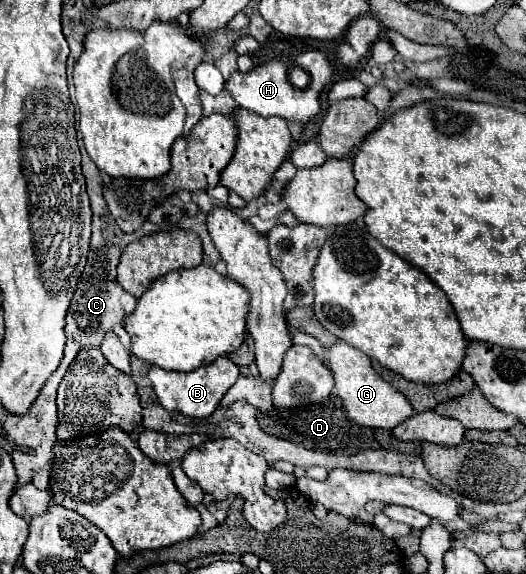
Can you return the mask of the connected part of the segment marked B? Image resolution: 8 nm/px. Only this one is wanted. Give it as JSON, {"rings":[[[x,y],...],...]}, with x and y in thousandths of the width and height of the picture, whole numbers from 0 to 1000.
{"rings":[[[414,622],[411,629],[384,636],[369,646],[361,646],[361,650],[316,646],[316,643],[304,643],[304,639],[293,639],[293,636],[281,646],[289,674],[293,674],[293,681],[304,695],[304,706],[319,716],[342,716],[342,720],[369,726],[369,730],[399,726],[414,713],[430,681],[449,667],[452,653],[456,653],[452,636],[441,632],[433,622]]]}

